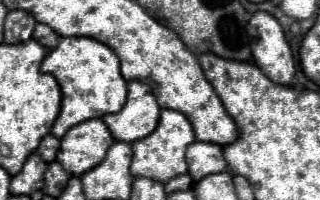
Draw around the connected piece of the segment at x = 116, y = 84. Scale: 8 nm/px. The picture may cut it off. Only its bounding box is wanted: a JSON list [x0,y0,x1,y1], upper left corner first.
[40,38,126,138]

